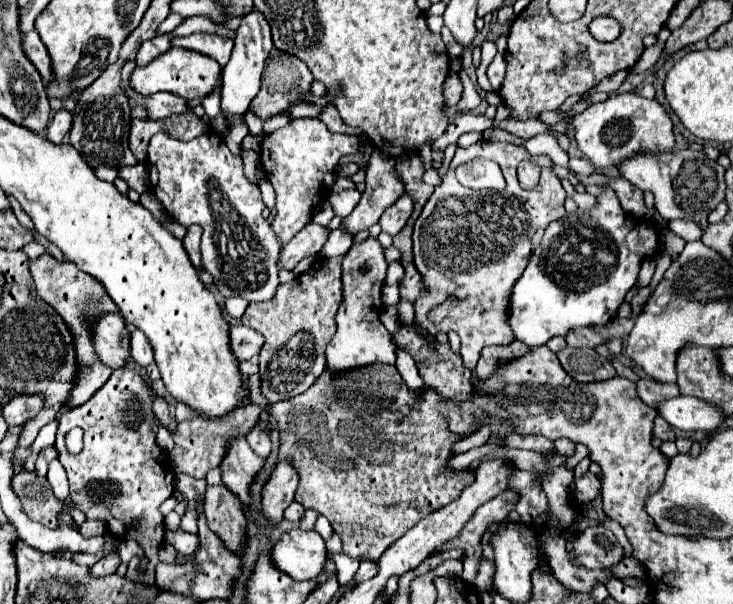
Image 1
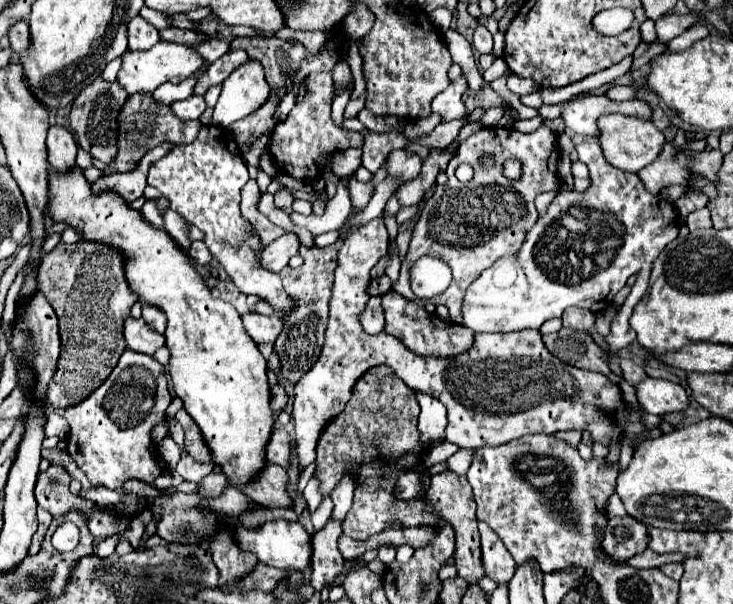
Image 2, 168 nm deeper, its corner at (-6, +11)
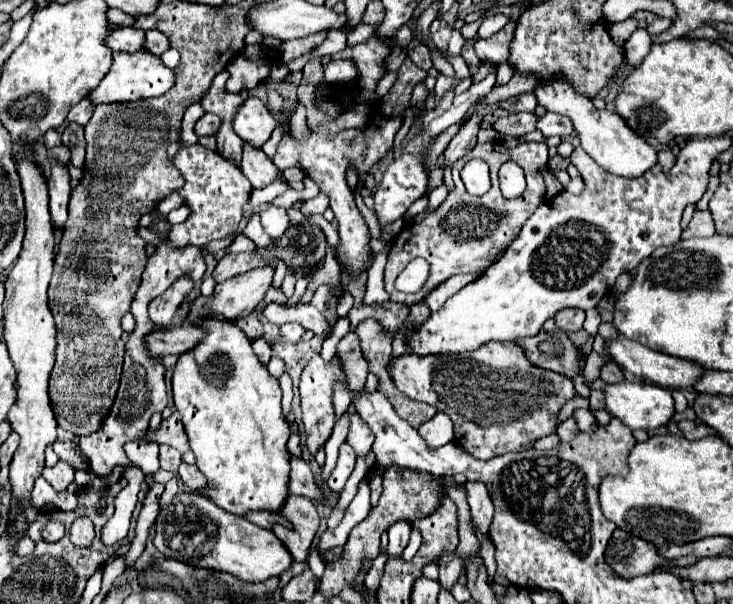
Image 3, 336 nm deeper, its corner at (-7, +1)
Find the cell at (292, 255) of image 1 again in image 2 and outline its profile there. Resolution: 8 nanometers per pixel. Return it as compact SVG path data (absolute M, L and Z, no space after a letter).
M286 232L284 236L270 242L262 252L262 266L270 272L280 272L292 256L300 250L300 240L296 232Z

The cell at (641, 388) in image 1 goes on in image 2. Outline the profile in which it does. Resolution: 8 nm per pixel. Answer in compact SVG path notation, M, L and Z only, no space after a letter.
M622 360L620 368L622 368L624 380L626 380L628 384L632 384L632 386L636 386L636 384L640 384L644 378L648 378L646 370L644 370L640 364L632 362L632 360Z

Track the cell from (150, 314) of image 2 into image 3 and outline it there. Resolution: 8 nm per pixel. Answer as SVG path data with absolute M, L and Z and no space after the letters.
M189 276L177 278L167 292L163 292L159 298L155 298L149 304L149 316L151 316L151 320L157 322L157 324L163 324L163 326L169 326L177 306L191 292L191 288L193 288L193 280Z

